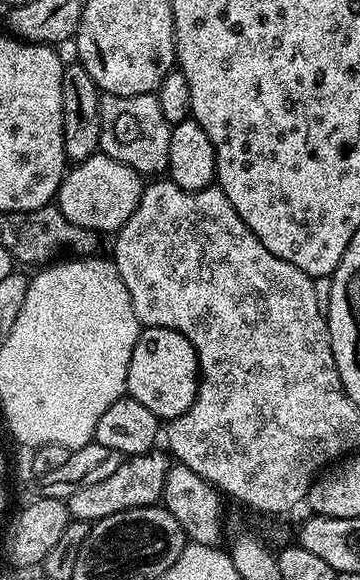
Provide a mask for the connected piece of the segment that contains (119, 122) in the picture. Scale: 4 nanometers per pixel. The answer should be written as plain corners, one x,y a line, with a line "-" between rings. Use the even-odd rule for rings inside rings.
103,94
99,99
101,136
99,150
121,164
129,164
140,176
159,176
169,164
171,126
161,116
161,104
155,94
117,96

